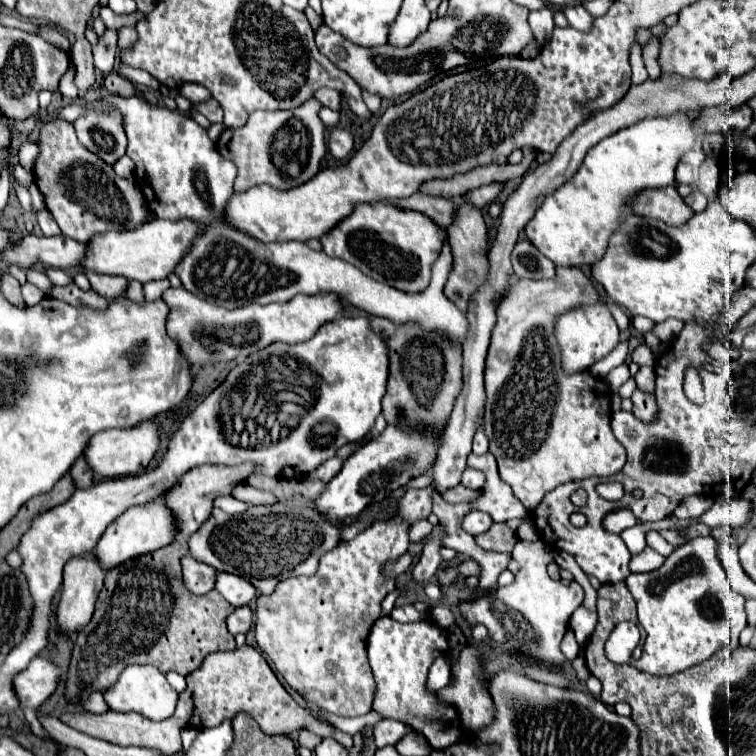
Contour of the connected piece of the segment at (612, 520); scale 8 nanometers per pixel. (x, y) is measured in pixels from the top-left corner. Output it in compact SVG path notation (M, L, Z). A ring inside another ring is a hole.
M620 509L608 514L602 525L609 532L620 534L626 528L633 527L637 524L634 514L629 509Z

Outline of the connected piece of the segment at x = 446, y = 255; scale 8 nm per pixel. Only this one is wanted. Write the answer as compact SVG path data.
M215 226L215 230L207 234L207 238L199 238L199 242L195 242L195 250L191 250L191 254L187 254L183 262L179 262L175 274L181 278L183 288L189 290L191 294L229 310L247 304L289 302L299 292L301 294L335 292L347 304L367 310L375 316L385 316L395 324L419 322L425 330L433 328L443 330L461 344L467 334L467 318L443 294L443 286L447 282L451 264L453 254L449 242L445 242L439 260L433 264L431 284L427 286L427 290L419 294L407 294L383 282L375 282L349 262L331 258L323 252L315 252L303 242L279 242L279 244L251 242L251 238L235 234L235 230L227 230L227 226Z

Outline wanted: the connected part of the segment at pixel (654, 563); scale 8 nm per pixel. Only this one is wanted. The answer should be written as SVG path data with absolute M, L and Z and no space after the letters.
M646 546L646 548L637 556L631 556L629 560L629 570L631 572L651 572L655 568L659 568L666 558L655 550Z

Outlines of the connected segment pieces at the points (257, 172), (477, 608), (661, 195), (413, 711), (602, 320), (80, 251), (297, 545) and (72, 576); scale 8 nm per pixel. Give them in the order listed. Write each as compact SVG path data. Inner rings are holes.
M309 98L305 104L293 110L275 110L263 112L257 110L249 116L245 128L225 130L219 136L219 152L233 160L239 168L239 176L235 180L235 192L249 190L251 186L271 184L281 190L289 190L301 186L311 180L321 166L321 160L327 152L325 146L325 124L319 120L317 112L321 104Z
M519 540L511 552L513 560L519 564L519 572L515 574L513 584L499 586L477 600L467 604L459 604L459 610L466 623L483 623L489 630L491 642L501 646L503 650L513 650L519 654L529 654L551 662L555 666L563 666L565 656L559 654L559 642L567 632L569 618L575 608L581 606L585 594L577 582L569 586L555 582L547 574L547 564L553 560L553 548L543 542L525 542Z
M665 186L665 188L647 188L641 190L633 202L631 202L631 210L639 216L647 216L647 218L657 218L663 220L671 226L683 224L687 218L693 216L691 210L687 210L687 206L683 206L683 198L679 196L675 186Z
M385 616L373 626L367 640L367 650L377 684L373 712L377 712L381 718L399 720L411 730L423 734L433 750L447 750L453 744L453 730L457 730L459 736L465 736L457 708L441 702L437 694L429 694L427 690L427 672L433 660L449 652L449 636L445 628L437 626L433 620L401 624Z
M603 302L597 304L581 304L563 316L559 316L555 326L555 336L561 346L563 356L563 370L567 374L575 374L581 370L591 368L595 362L605 358L617 344L619 344L619 328Z
M27 234L21 242L13 242L9 250L3 252L3 258L9 264L29 268L35 262L53 266L53 268L79 268L85 260L87 246L83 242L71 240L67 236L35 236Z
M293 496L275 504L249 506L247 512L231 516L223 510L213 510L207 522L191 534L189 550L199 562L213 566L219 572L237 574L249 580L257 592L271 594L281 580L293 576L313 576L319 558L333 550L341 540L341 530L355 524L357 518L333 522L321 514L313 500Z
M95 554L75 556L65 564L63 594L61 594L59 608L57 608L57 622L65 634L77 632L81 626L85 626L91 620L95 600L103 588L103 578L105 578L105 572L103 572L103 566L99 564L99 560L95 558Z

